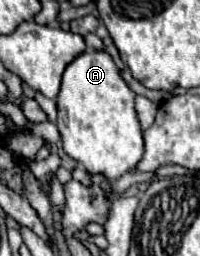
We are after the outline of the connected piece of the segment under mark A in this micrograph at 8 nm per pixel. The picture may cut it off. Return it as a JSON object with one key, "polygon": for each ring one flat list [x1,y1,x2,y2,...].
{"polygon":[[86,51,66,67,56,105,56,125,68,157,88,173,102,175,108,181,116,181,136,169,144,155,144,141,134,111,134,91,124,83,106,51]]}

